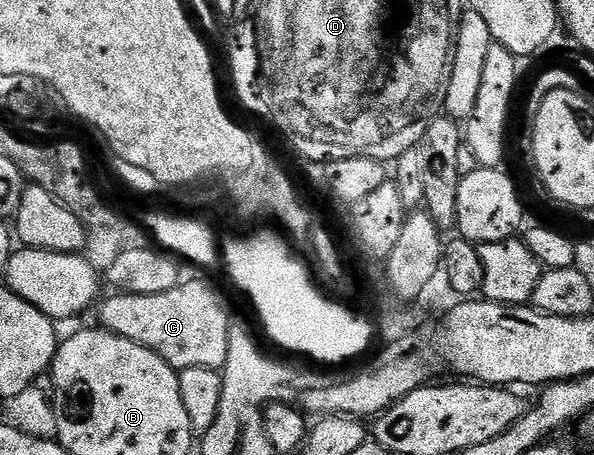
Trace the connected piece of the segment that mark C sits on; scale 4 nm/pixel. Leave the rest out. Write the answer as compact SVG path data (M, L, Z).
M181 281L179 286L170 288L170 292L157 294L125 294L116 292L113 298L105 297L99 303L99 325L111 334L122 336L126 340L134 340L134 344L142 344L150 348L162 360L166 360L172 369L179 372L186 368L210 368L223 371L228 355L228 327L230 317L228 310L220 303L220 298L204 282Z

